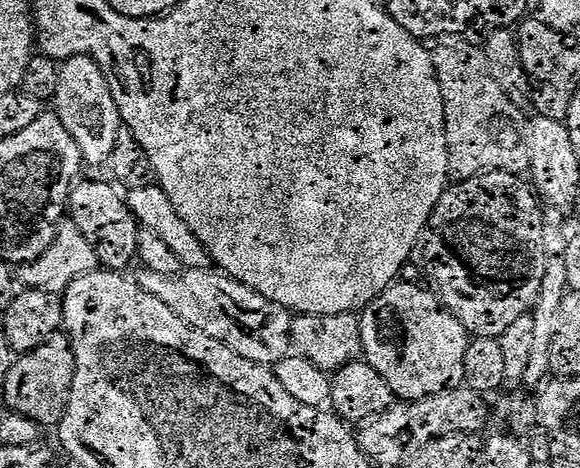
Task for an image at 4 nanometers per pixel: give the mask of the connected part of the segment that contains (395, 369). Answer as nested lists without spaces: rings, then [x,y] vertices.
[[[397,281],[359,316],[363,358],[390,385],[393,396],[411,401],[442,393],[464,382],[468,330],[452,316],[427,286]]]

